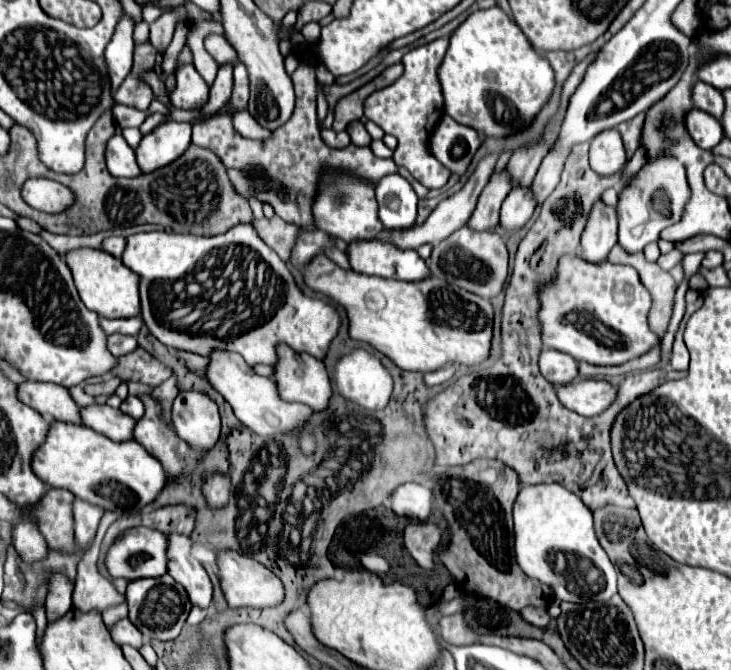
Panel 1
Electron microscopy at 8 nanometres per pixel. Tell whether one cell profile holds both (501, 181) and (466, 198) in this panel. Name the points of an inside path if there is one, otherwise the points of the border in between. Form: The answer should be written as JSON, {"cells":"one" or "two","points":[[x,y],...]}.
{"cells":"two","points":[[467,225],[470,216],[472,216],[476,209],[482,190],[484,190],[493,174]]}

